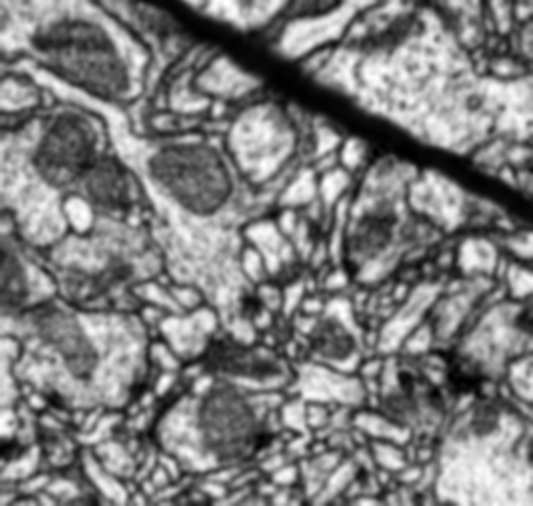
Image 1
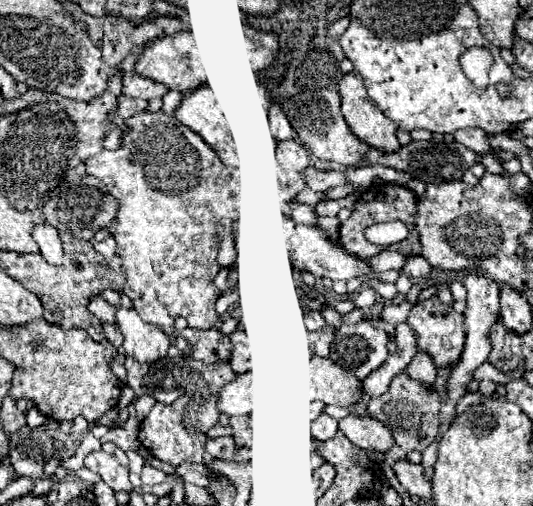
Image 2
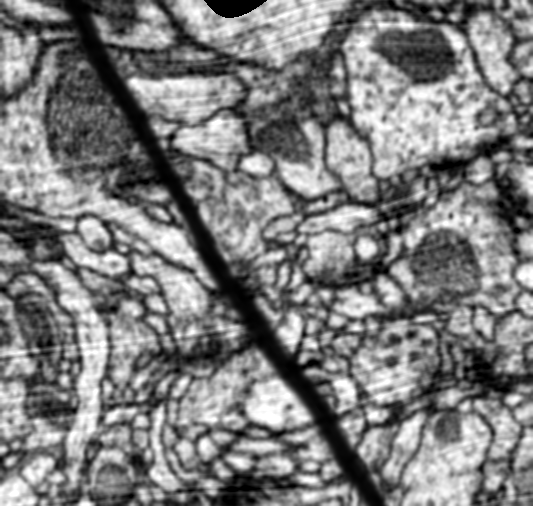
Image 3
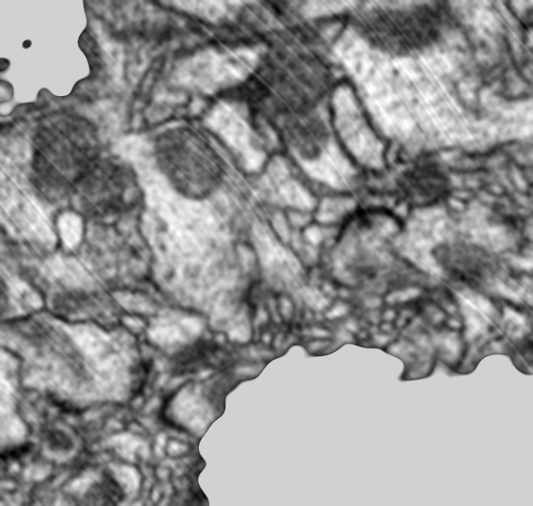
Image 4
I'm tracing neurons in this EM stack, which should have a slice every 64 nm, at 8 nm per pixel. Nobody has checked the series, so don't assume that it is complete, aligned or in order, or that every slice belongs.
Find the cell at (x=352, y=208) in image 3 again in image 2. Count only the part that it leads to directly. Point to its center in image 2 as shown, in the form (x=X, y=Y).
(x=319, y=181)

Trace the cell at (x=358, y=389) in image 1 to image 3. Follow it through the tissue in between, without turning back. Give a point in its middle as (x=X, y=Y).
(x=286, y=404)

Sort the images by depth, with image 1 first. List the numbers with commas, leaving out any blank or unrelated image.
1, 4, 2, 3

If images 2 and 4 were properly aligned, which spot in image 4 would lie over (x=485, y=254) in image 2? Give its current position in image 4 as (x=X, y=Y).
(x=480, y=275)

